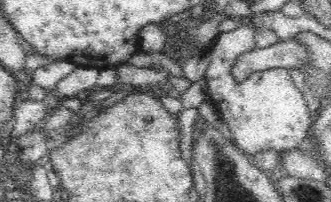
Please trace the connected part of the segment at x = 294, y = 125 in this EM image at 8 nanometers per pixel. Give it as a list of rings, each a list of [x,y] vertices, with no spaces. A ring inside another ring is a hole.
[[[244,23],[229,32],[220,32],[215,38],[204,77],[207,81],[207,98],[233,133],[231,141],[244,154],[255,156],[266,150],[279,152],[297,148],[309,136],[314,119],[303,93],[291,80],[287,68],[254,71],[242,82],[235,80],[232,75],[234,65],[243,54],[256,48],[254,32]]]

